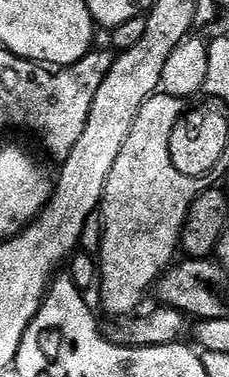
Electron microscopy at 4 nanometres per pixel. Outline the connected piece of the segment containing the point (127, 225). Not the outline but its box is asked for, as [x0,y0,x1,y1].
[99,95,199,317]

